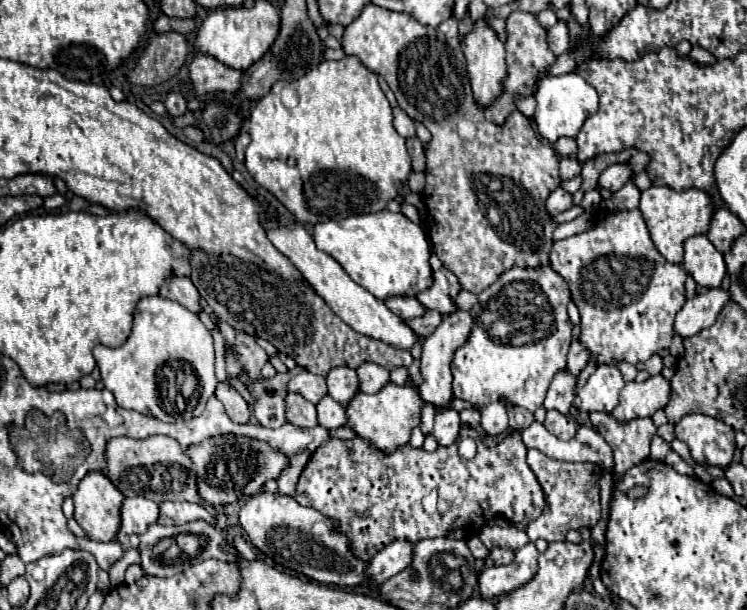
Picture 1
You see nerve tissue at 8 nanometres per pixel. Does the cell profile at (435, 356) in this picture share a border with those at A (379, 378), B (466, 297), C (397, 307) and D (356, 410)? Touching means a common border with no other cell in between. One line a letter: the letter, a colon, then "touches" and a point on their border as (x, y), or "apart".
A: apart
B: touches (462, 310)
C: apart
D: touches (419, 394)

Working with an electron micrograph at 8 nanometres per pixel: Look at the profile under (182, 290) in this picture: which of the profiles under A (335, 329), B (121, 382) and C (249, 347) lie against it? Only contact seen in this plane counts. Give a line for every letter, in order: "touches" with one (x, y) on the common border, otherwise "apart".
A: touches (194, 285)
B: touches (178, 303)
C: apart

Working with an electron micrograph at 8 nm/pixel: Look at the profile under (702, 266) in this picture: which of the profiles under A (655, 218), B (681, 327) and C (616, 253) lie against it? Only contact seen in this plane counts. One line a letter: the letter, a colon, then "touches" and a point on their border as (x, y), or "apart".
A: touches (684, 243)
B: touches (710, 288)
C: touches (684, 269)

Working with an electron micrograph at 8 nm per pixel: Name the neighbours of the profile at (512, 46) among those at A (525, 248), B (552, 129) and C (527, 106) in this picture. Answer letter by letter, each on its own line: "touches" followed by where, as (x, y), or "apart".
A: touches (491, 120)
B: touches (537, 85)
C: touches (521, 95)

